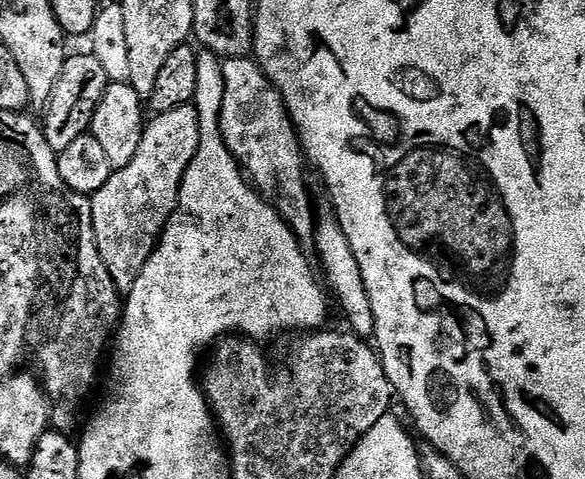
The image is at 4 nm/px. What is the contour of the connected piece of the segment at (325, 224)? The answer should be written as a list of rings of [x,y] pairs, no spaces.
[[[321,201],[316,211],[316,254],[324,265],[323,279],[326,281],[327,289],[331,297],[340,305],[344,318],[348,321],[347,329],[359,338],[371,339],[376,333],[374,328],[374,312],[370,308],[370,296],[366,296],[366,284],[362,281],[362,272],[358,268],[358,260],[354,260],[354,252],[350,249],[350,240],[346,240],[346,232],[342,232],[342,224],[338,222],[338,216],[334,212],[331,202]]]

